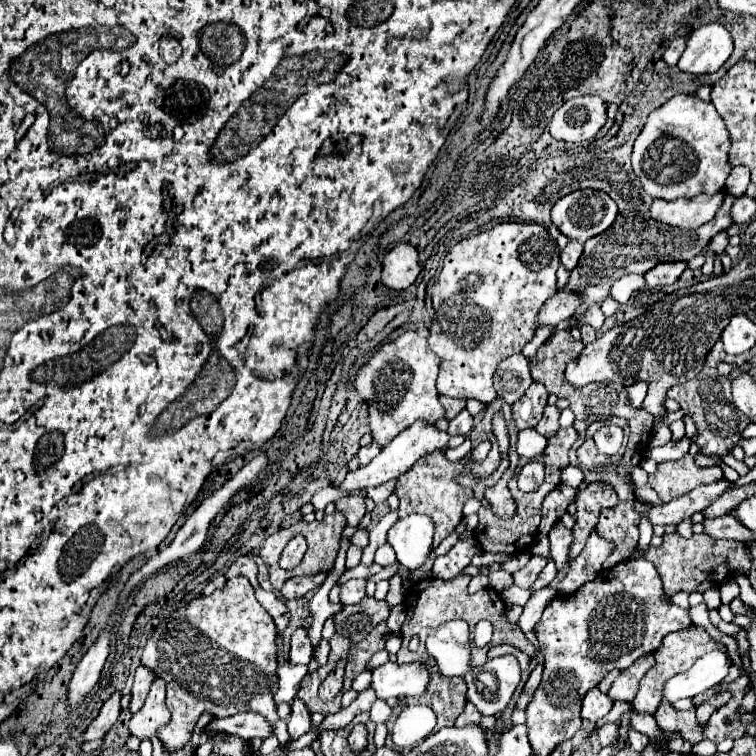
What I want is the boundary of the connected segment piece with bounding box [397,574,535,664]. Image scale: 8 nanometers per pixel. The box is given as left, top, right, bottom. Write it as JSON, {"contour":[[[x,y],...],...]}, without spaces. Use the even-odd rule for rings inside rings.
{"contour":[[[461,574],[461,576],[453,578],[453,580],[425,578],[425,580],[421,580],[421,582],[417,582],[417,584],[411,586],[411,590],[407,592],[407,620],[405,620],[403,628],[401,628],[403,646],[401,646],[401,650],[397,652],[397,662],[399,662],[399,664],[415,662],[415,660],[425,660],[425,658],[428,657],[427,652],[425,652],[425,646],[423,646],[425,638],[427,638],[431,632],[435,632],[445,620],[457,620],[457,618],[465,620],[469,626],[475,626],[475,624],[477,624],[479,620],[483,620],[483,618],[491,620],[491,624],[493,624],[493,640],[487,644],[487,648],[473,648],[473,650],[471,650],[471,664],[485,664],[485,662],[487,662],[487,650],[489,650],[491,646],[497,646],[497,644],[509,644],[509,646],[515,646],[515,648],[519,648],[521,652],[525,652],[529,658],[535,658],[535,648],[533,648],[533,644],[523,636],[523,632],[521,632],[517,626],[509,624],[509,620],[507,620],[507,616],[505,616],[505,602],[501,600],[501,596],[499,596],[493,588],[483,588],[483,590],[479,590],[477,594],[469,594],[469,592],[467,592],[469,580],[471,580],[469,574]],[[413,636],[419,636],[421,646],[423,646],[423,648],[419,648],[417,652],[411,652],[411,650],[409,650],[409,640],[411,640]]]}

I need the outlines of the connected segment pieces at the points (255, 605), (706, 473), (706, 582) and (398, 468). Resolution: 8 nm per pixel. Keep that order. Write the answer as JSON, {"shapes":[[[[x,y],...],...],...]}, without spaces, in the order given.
{"shapes":[[[[231,578],[223,588],[215,590],[211,596],[199,596],[187,606],[179,608],[171,614],[171,618],[155,628],[149,636],[141,664],[151,668],[159,678],[167,682],[167,708],[171,710],[171,722],[159,730],[159,738],[171,750],[175,746],[183,746],[191,738],[191,730],[197,718],[203,712],[213,714],[215,718],[233,716],[237,712],[257,712],[265,716],[273,724],[273,734],[279,738],[281,746],[289,742],[287,722],[277,716],[277,706],[273,702],[273,694],[277,692],[277,626],[267,610],[255,600],[253,586],[247,578]]],[[[691,454],[675,462],[661,462],[657,474],[649,476],[649,486],[659,494],[663,502],[669,502],[677,496],[687,494],[699,484],[711,484],[723,476],[719,466],[711,468],[697,468]]],[[[665,534],[663,544],[657,550],[647,548],[647,552],[633,552],[633,556],[643,556],[655,564],[663,580],[665,598],[671,598],[677,592],[703,592],[707,588],[719,586],[725,578],[733,576],[735,570],[747,572],[751,566],[749,550],[743,542],[725,542],[715,540],[707,534],[695,534],[693,538],[681,538],[679,534]]],[[[413,424],[411,428],[403,430],[399,436],[395,436],[365,468],[357,468],[353,472],[349,472],[343,480],[343,484],[339,488],[343,490],[353,490],[353,488],[369,488],[369,486],[379,486],[391,478],[399,478],[403,472],[407,472],[423,454],[445,448],[449,442],[449,434],[447,432],[439,432],[435,426],[429,424]]]]}

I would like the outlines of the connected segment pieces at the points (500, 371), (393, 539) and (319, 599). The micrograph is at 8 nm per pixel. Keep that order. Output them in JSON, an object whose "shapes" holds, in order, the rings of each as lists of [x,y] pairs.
{"shapes":[[[[523,354],[505,358],[497,370],[495,370],[495,390],[497,394],[507,402],[513,404],[519,400],[519,396],[525,394],[525,390],[529,388],[529,384],[533,382],[531,378],[531,370],[529,370],[529,362],[525,360]]],[[[409,514],[389,528],[387,542],[393,546],[401,566],[415,570],[431,552],[433,522],[429,516]]],[[[343,534],[343,544],[339,548],[339,556],[337,556],[337,562],[335,562],[335,568],[331,568],[331,572],[327,574],[327,580],[325,584],[315,592],[315,596],[311,598],[311,616],[313,616],[313,622],[311,622],[311,628],[309,628],[309,638],[311,638],[311,644],[317,646],[319,640],[321,640],[321,630],[323,630],[323,624],[325,620],[335,614],[335,612],[341,612],[343,610],[343,604],[333,604],[329,602],[327,594],[329,590],[337,584],[337,578],[341,572],[345,572],[345,552],[349,548],[349,540],[345,538]]]]}

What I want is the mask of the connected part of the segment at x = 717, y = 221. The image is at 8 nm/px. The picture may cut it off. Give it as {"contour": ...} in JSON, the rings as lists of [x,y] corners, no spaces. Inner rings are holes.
{"contour":[[[725,192],[725,200],[723,200],[721,208],[717,210],[715,218],[711,222],[699,226],[697,230],[679,230],[679,228],[671,228],[667,224],[659,224],[657,220],[647,220],[641,216],[625,218],[619,214],[619,220],[615,220],[615,224],[611,228],[607,228],[607,232],[603,232],[603,236],[595,236],[585,242],[585,250],[579,258],[579,264],[571,270],[567,288],[575,290],[581,296],[581,306],[569,320],[579,320],[581,316],[585,316],[585,312],[593,304],[601,306],[603,300],[609,298],[611,286],[623,274],[629,274],[629,272],[645,274],[647,270],[651,270],[655,264],[659,264],[663,260],[665,262],[691,260],[693,256],[703,252],[715,234],[719,234],[721,230],[727,230],[731,226],[731,206],[735,200],[737,198],[733,194]],[[639,250],[653,250],[653,252],[639,252]]]}

